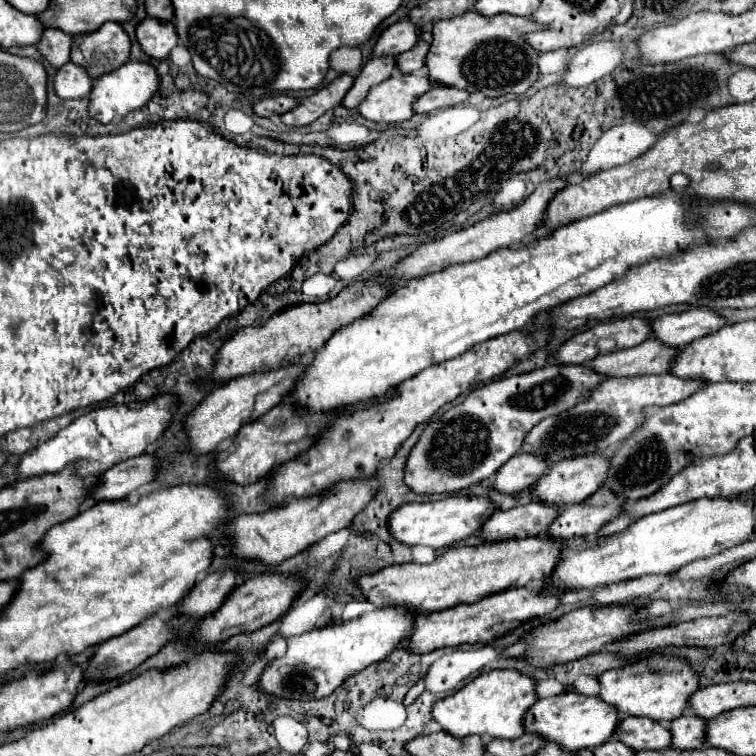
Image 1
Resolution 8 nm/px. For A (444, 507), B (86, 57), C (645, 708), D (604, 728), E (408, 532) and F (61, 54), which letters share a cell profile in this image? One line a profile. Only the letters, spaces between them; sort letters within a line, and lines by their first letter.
A E
B
C
D
F

